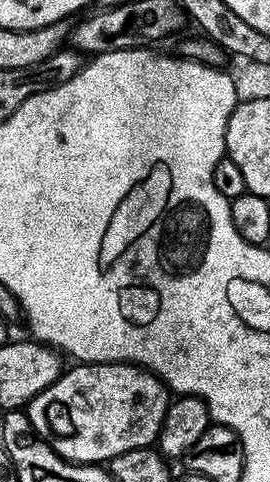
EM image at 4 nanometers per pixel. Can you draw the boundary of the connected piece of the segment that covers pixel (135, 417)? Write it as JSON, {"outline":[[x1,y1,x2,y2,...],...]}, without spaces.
{"outline":[[77,363,72,367,26,405,28,421,40,439,73,464,103,465,126,450,155,445,170,392,153,372,135,364]]}

